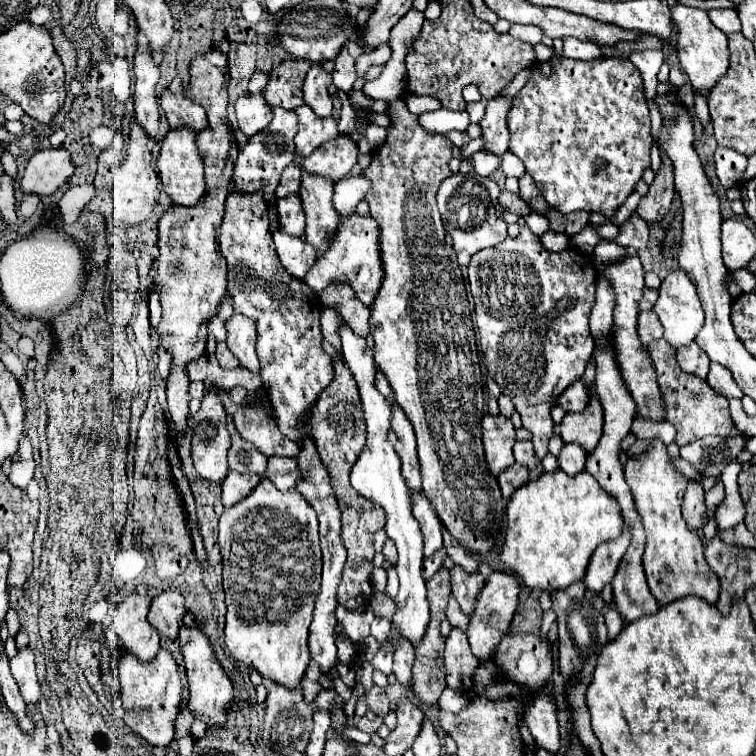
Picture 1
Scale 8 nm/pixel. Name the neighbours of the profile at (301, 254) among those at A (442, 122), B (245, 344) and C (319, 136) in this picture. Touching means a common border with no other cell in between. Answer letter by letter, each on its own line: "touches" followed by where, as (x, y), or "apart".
A: apart
B: apart
C: apart

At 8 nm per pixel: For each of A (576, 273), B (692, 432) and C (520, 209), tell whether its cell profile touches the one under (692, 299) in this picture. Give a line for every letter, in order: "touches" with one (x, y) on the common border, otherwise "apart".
A: apart
B: touches (668, 343)
C: apart

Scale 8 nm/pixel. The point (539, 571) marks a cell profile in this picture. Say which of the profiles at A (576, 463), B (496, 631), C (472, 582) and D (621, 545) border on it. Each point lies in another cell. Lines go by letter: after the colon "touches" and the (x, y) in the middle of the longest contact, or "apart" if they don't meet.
A: touches (571, 476)
B: touches (515, 575)
C: apart
D: touches (596, 549)

